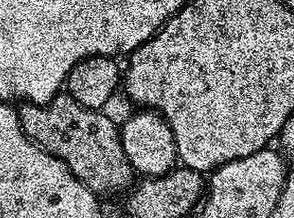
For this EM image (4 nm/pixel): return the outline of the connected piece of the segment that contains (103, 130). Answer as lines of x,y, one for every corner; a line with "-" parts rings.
67,92
57,94
45,106
24,102
19,111
22,132
26,132
30,141
52,158
62,160
62,164
66,164
66,168
70,168
78,181
90,188
90,192
98,196
123,195
133,185
134,171
130,160
126,160
126,152
122,152
120,126
108,112
82,108
82,104

